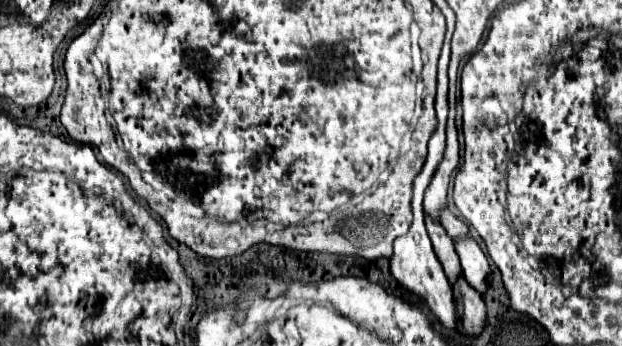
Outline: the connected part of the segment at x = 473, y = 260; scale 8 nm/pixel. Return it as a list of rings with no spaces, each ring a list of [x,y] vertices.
[[[464,238],[456,242],[456,252],[460,256],[466,282],[480,294],[486,294],[488,278],[490,278],[490,264],[484,252],[480,250],[480,246],[472,238]]]

